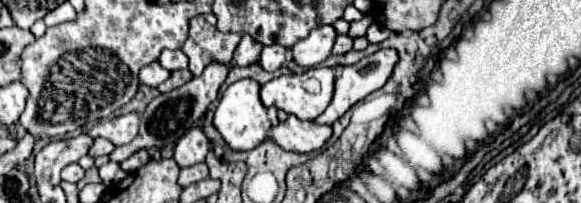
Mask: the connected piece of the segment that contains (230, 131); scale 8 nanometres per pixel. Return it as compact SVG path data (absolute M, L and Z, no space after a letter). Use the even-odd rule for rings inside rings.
M238 80L232 86L226 88L226 92L220 98L220 104L214 112L214 128L220 132L222 140L234 150L234 152L246 152L262 144L268 136L268 130L278 124L276 108L266 108L260 102L260 84L254 80Z

